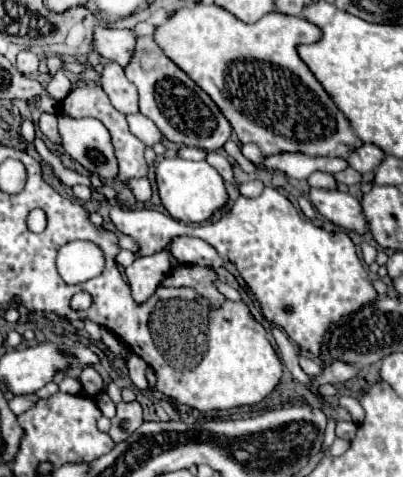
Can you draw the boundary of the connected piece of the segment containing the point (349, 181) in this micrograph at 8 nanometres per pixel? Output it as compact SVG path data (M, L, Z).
M347 167L347 169L339 171L339 173L335 173L333 177L335 177L337 183L341 183L341 185L355 185L355 183L361 183L361 175L359 175L355 169L351 169L351 167Z

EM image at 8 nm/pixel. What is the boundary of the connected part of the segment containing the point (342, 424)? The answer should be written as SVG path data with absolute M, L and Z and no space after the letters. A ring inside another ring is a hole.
M339 421L335 433L338 438L351 440L353 435L356 435L357 428L358 425L353 421Z

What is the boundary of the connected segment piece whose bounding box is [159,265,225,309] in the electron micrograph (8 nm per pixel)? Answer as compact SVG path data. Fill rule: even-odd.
M175 265L159 287L191 287L203 299L207 299L211 309L219 309L225 303L225 295L217 289L219 275L211 267L201 265Z

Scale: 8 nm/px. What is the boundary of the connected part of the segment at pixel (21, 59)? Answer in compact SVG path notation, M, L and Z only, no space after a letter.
M21 51L17 55L17 69L23 73L23 75L33 75L37 73L37 67L39 67L39 57L33 53L33 51Z

